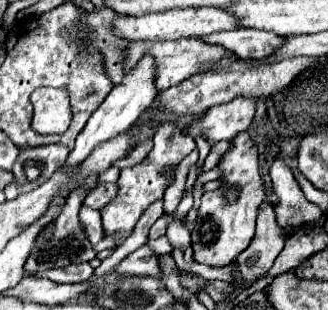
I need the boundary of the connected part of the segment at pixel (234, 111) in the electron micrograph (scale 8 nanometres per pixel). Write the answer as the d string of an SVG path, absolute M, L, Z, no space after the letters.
M237 97L235 101L215 105L209 109L201 121L195 121L185 127L191 137L205 137L209 143L217 143L221 139L231 139L235 133L247 131L253 115L255 115L255 97Z

